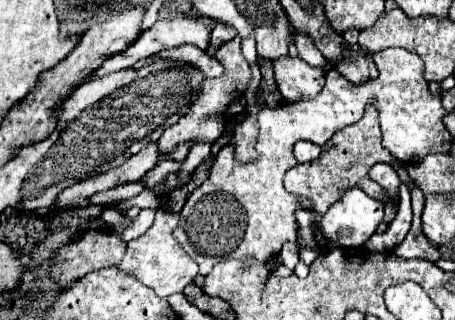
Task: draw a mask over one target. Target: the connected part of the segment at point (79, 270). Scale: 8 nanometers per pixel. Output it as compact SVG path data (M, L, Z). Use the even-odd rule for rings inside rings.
M101 218L93 220L89 232L87 232L83 238L79 238L77 242L73 242L73 244L69 244L69 246L63 246L63 248L55 254L55 258L53 258L53 262L51 262L51 268L49 268L49 276L51 276L61 288L67 288L73 280L79 280L79 278L83 278L85 274L89 274L89 272L93 272L93 270L117 266L117 264L121 262L123 252L125 252L125 248L127 248L127 244L121 240L121 232L127 228L127 224L125 224L125 226L115 226L115 232L113 232L113 234L101 232L101 224L103 224Z

